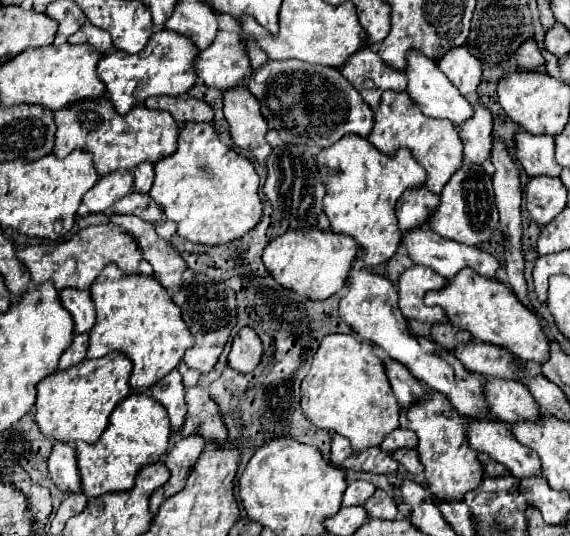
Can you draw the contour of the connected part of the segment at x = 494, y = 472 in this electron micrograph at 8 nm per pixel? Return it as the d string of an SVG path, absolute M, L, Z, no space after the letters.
M486 458L486 462L484 462L484 472L488 474L488 476L508 476L510 472L506 472L506 468L502 468L502 464L498 464L498 462L494 462L492 458Z

